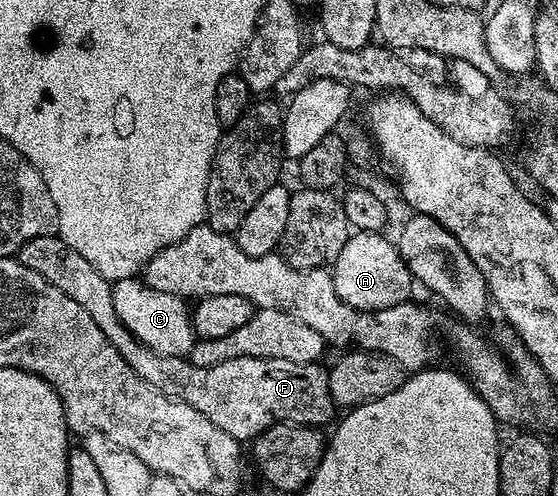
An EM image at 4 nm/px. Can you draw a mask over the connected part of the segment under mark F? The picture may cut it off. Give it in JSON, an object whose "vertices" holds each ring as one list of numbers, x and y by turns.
{"vertices":[[46,234,29,240,17,251,17,257,25,268,33,268,33,272,45,276,53,288,61,288,65,296,73,296,73,300,93,316,93,324,105,332,109,344,121,352,125,364,129,364,141,380,165,397,189,404,189,408,197,408,201,416,213,420,221,432,229,432,229,436,239,443,250,443,276,422,323,428,331,417,336,417,337,407,327,388,329,374,326,369,322,370,322,365,241,356,221,364,198,366,187,356,178,358,158,354,130,334,127,325,117,316,117,308,113,308,112,283,107,282,105,276,81,256,81,252,73,252,62,238]]}

